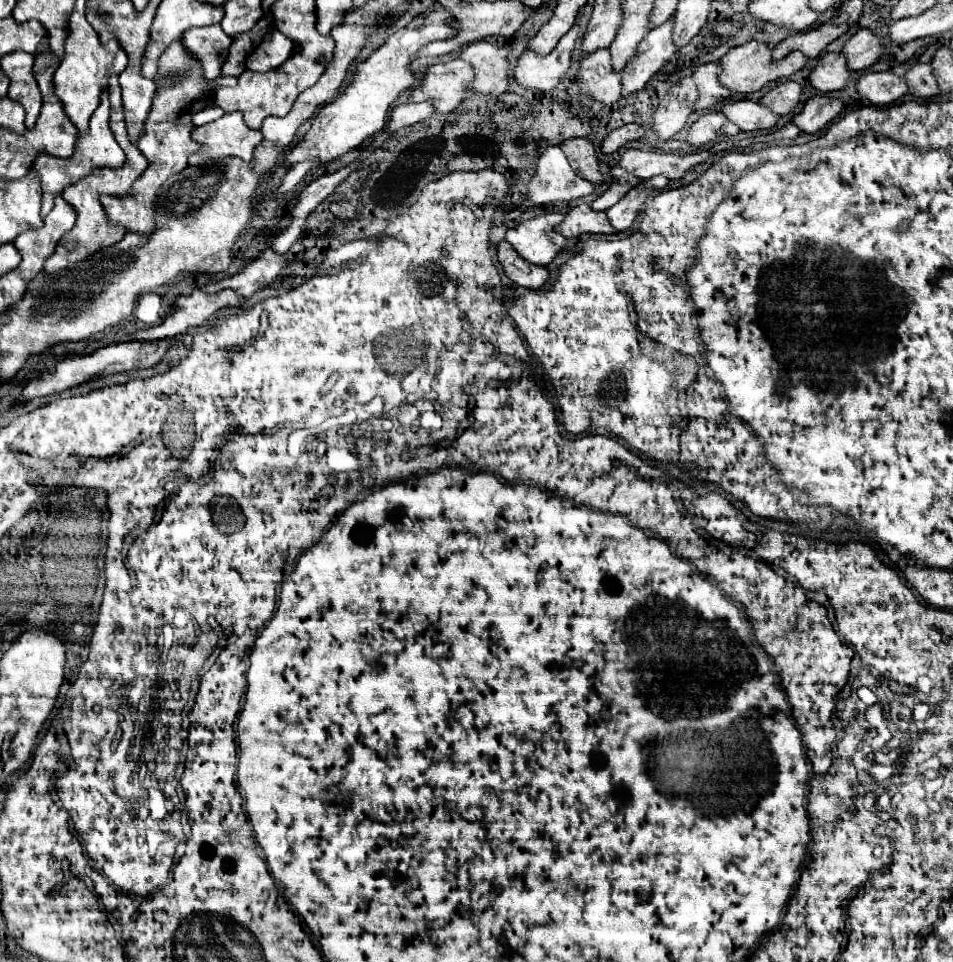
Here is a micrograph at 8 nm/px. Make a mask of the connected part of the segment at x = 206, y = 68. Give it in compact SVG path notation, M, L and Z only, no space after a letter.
M220 25L188 29L184 33L186 49L200 61L204 77L216 79L222 75L222 65L228 57L232 37L224 33Z

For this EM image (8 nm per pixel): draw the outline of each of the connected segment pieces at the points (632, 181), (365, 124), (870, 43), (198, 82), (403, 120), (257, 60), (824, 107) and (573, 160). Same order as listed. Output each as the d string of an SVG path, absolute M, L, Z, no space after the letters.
M612 167L612 169L610 169L610 175L612 175L610 187L608 187L600 197L596 197L596 199L590 203L590 207L592 207L594 211L606 211L606 209L612 207L614 203L618 203L618 201L626 195L626 191L628 191L630 187L634 187L634 185L640 183L638 177L626 173L626 171L620 169L620 167Z
M434 7L432 13L412 19L406 27L392 33L378 51L374 51L364 63L356 67L354 79L348 85L348 89L342 95L338 95L332 103L320 109L304 139L288 151L284 165L294 167L296 163L302 161L316 161L320 165L326 165L330 161L340 159L346 151L360 147L364 139L378 133L386 125L388 107L394 103L394 99L402 91L408 91L418 85L420 77L408 69L412 55L426 43L450 39L456 33L458 33L456 21L452 19L450 13L446 13L440 7Z
M858 29L844 45L842 53L848 59L850 71L862 71L874 65L884 53L884 45L870 29Z
M174 41L174 45L170 45L170 49L162 53L162 57L158 59L158 77L154 77L154 83L156 83L156 93L154 93L152 109L146 117L146 129L138 139L138 147L148 159L148 169L132 185L126 197L110 197L110 195L100 197L100 203L104 205L110 221L124 225L126 231L144 233L144 235L150 235L154 231L156 191L164 185L164 181L170 175L182 171L188 165L188 157L200 149L200 145L194 143L190 137L194 129L192 115L206 107L216 105L212 99L216 83L206 81L202 73L198 73L198 65L194 65L190 53L182 49L182 41Z
M430 101L398 105L398 107L392 111L390 119L388 119L386 131L388 131L388 133L394 133L394 131L398 131L400 127L408 127L408 125L420 123L420 121L424 121L426 117L430 117L432 113L434 113L434 111L432 111L432 103L430 103Z
M275 30L268 34L267 38L248 57L248 61L246 61L248 69L252 69L252 71L270 71L270 69L282 65L282 61L286 61L286 57L290 57L292 41L288 37Z
M816 95L804 103L804 109L792 117L792 123L804 133L816 133L822 131L832 119L836 119L842 109L844 105L840 99Z
M568 139L564 143L560 143L562 151L566 153L572 169L580 175L586 177L586 181L598 185L602 183L602 175L598 171L598 159L596 159L596 149L592 143L588 143L586 139Z

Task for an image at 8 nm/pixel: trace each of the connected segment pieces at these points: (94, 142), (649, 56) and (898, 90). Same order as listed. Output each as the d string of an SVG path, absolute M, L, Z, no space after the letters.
M102 91L102 103L100 107L92 113L90 117L90 125L88 125L88 133L86 137L78 137L74 155L70 155L68 159L58 159L58 157L50 157L48 153L44 153L42 157L38 157L38 161L34 161L32 169L38 171L40 175L40 183L42 183L42 217L46 217L50 213L50 209L54 207L54 199L56 195L60 195L64 191L66 185L76 183L78 179L86 177L92 169L96 167L120 167L124 163L124 151L120 149L120 145L116 143L110 127L108 127L108 117L110 117L110 103L108 103L108 91Z
M668 19L658 29L652 29L646 35L646 41L638 45L638 53L630 59L630 65L622 69L622 97L642 91L650 77L676 53L672 43L672 19Z
M882 71L882 73L864 73L856 81L856 91L876 107L888 107L900 101L906 93L906 81L892 71Z

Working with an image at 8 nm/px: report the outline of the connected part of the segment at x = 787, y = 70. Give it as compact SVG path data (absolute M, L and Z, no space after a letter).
M750 41L750 43L744 43L740 47L734 47L730 49L720 61L718 65L722 65L722 73L720 73L720 83L734 91L734 93L740 93L740 95L746 95L746 93L754 93L754 91L760 91L762 87L766 87L768 83L772 81L778 81L778 79L786 79L790 75L794 75L796 71L800 71L804 65L808 63L808 59L802 55L802 53L790 53L788 57L784 57L782 61L772 61L772 49L766 45L766 43L758 43L758 41Z

